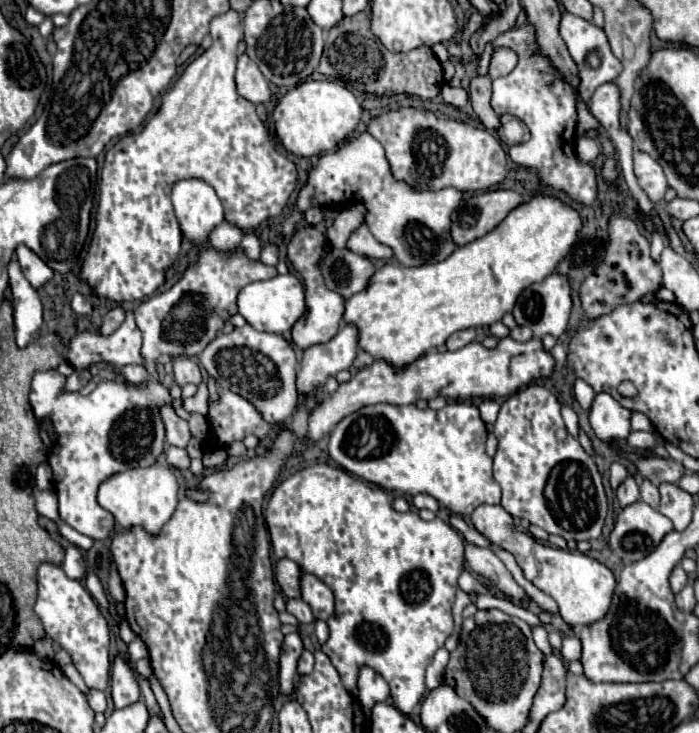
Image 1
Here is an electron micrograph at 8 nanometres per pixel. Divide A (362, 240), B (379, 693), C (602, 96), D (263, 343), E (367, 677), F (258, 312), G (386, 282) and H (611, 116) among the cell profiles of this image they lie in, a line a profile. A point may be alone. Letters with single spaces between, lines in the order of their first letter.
A
B E
C H
D
F
G

